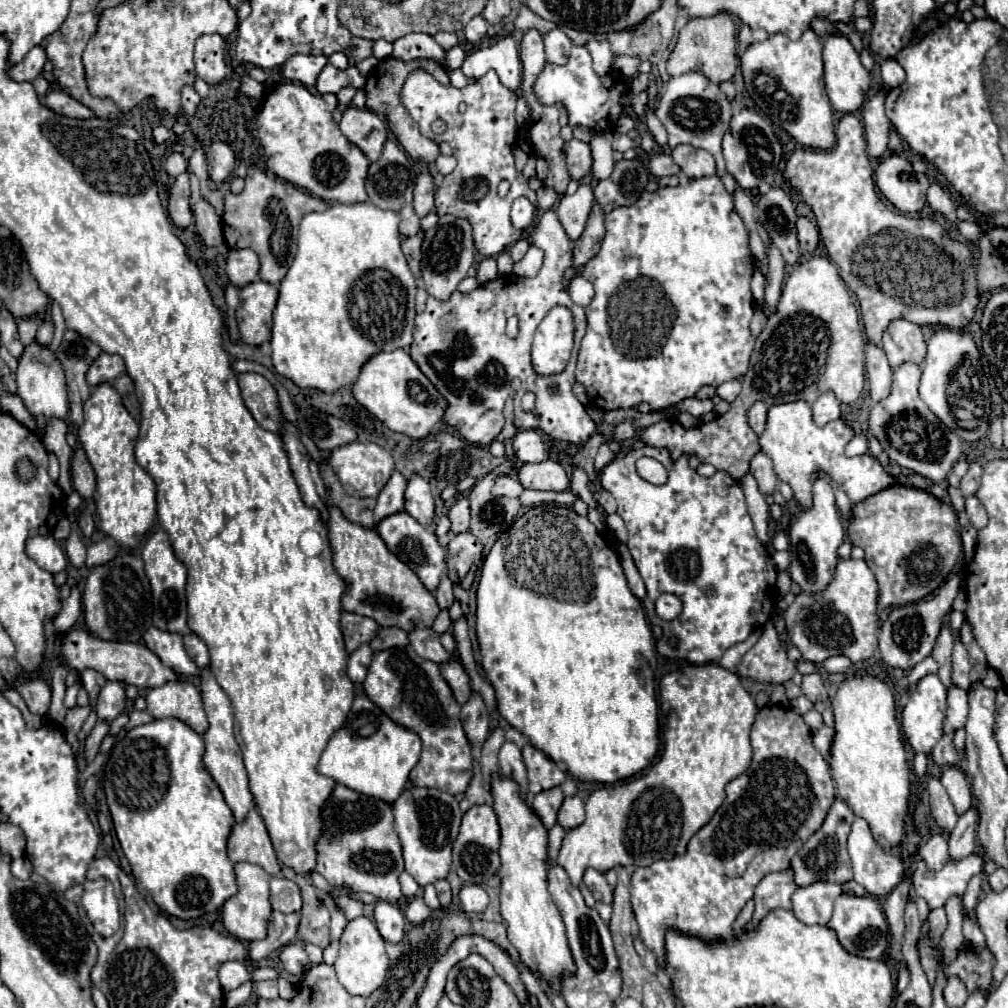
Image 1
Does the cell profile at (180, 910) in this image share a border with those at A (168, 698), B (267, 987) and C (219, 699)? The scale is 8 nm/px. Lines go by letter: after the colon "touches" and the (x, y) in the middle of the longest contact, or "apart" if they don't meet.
A: touches (180, 721)
B: apart
C: touches (215, 781)

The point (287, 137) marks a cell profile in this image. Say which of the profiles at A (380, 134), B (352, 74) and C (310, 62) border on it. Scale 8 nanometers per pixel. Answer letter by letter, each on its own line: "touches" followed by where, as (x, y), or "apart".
A: touches (352, 143)
B: touches (324, 93)
C: touches (299, 82)

